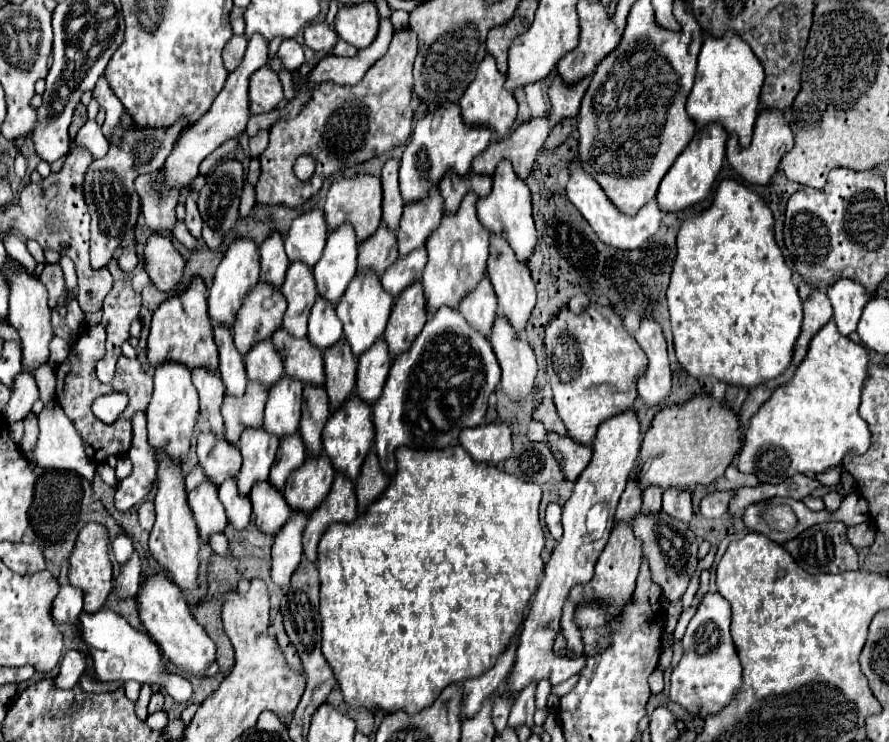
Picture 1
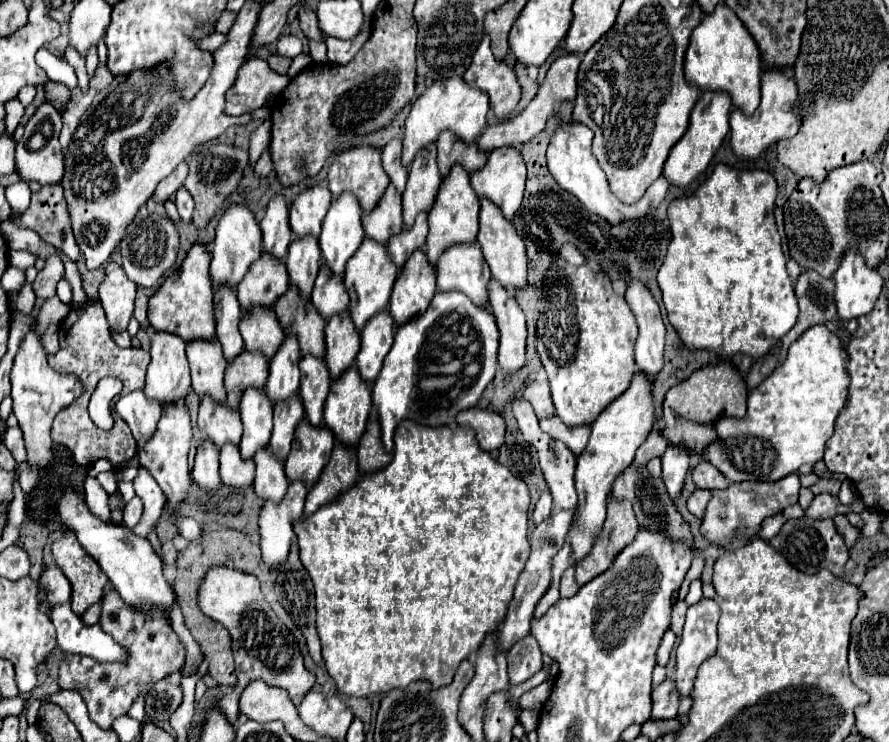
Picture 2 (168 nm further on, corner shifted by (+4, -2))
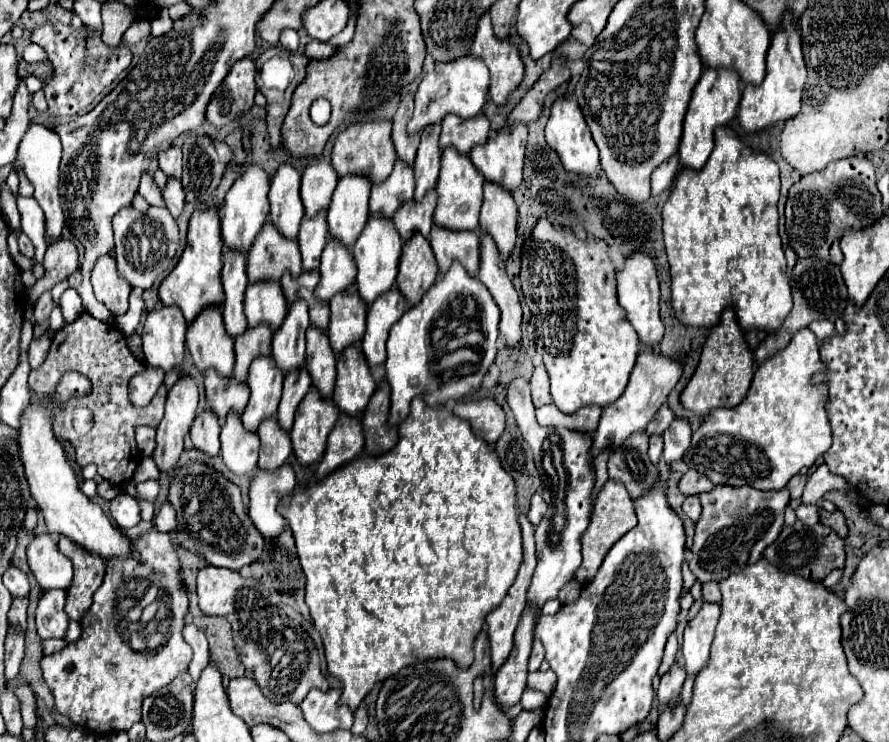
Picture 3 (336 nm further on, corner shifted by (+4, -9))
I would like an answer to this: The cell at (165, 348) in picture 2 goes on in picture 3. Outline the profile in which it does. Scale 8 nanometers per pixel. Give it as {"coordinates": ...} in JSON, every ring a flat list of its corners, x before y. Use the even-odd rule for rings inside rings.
{"coordinates":[[157,305,149,311,143,323,143,353,145,361,153,367,161,367,165,373,175,365,181,367,179,375,185,375,183,355,185,355,185,331,187,321,179,307]]}

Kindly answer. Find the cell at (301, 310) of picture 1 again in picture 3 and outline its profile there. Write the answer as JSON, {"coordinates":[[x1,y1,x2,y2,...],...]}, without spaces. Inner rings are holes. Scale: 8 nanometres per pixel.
{"coordinates":[[323,211,323,215,315,215,315,219,303,217,297,239,303,255,303,269,305,271,317,269,323,247,327,243,327,213]]}

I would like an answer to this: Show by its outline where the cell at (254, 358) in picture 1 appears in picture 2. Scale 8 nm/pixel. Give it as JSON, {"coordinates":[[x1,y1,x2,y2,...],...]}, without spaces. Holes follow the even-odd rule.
{"coordinates":[[255,308,253,312,245,314,239,332,245,342,247,352,261,352,267,360,275,356,279,346,285,340,283,328,275,318,273,308]]}

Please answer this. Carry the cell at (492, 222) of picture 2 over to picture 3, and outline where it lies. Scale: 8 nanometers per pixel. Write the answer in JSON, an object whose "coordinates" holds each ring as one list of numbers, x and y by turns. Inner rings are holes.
{"coordinates":[[485,183,483,185,483,207,481,207,481,229,489,233,497,249,503,257,509,257,513,245,515,245,515,219,517,219,517,207,513,201,513,195,503,191,503,187,497,187,499,183]]}

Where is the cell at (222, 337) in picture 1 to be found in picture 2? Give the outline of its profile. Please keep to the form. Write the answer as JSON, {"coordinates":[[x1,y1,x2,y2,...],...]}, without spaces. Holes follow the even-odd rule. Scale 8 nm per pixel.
{"coordinates":[[217,288,213,298,215,324,217,324,217,342,223,348,227,362,235,360,243,352,243,340,239,336,241,308,237,302,237,292,231,288]]}

